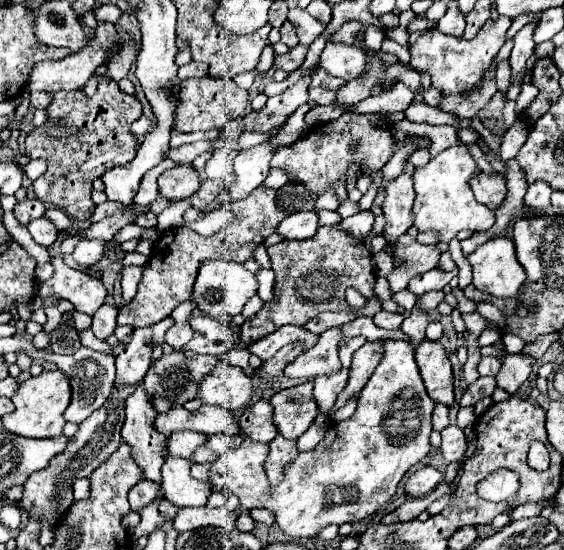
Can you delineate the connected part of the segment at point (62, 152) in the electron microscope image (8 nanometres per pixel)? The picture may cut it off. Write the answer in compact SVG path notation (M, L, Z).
M100 80L98 84L98 92L92 98L86 98L80 90L72 90L72 92L56 92L52 98L52 104L48 106L48 118L52 120L60 120L66 118L66 126L78 126L80 132L76 136L68 136L68 138L60 138L60 140L52 140L48 136L44 136L42 128L36 128L24 142L24 150L30 158L44 158L48 162L48 170L44 176L36 178L32 182L32 188L38 196L38 200L42 200L44 204L54 204L56 208L66 210L66 214L72 220L88 220L88 216L94 210L94 202L90 198L92 192L92 180L100 178L104 172L108 172L114 166L126 166L134 156L136 150L140 146L138 138L130 132L130 124L134 120L138 120L142 116L142 106L136 100L136 96L124 94L116 82L112 80Z

